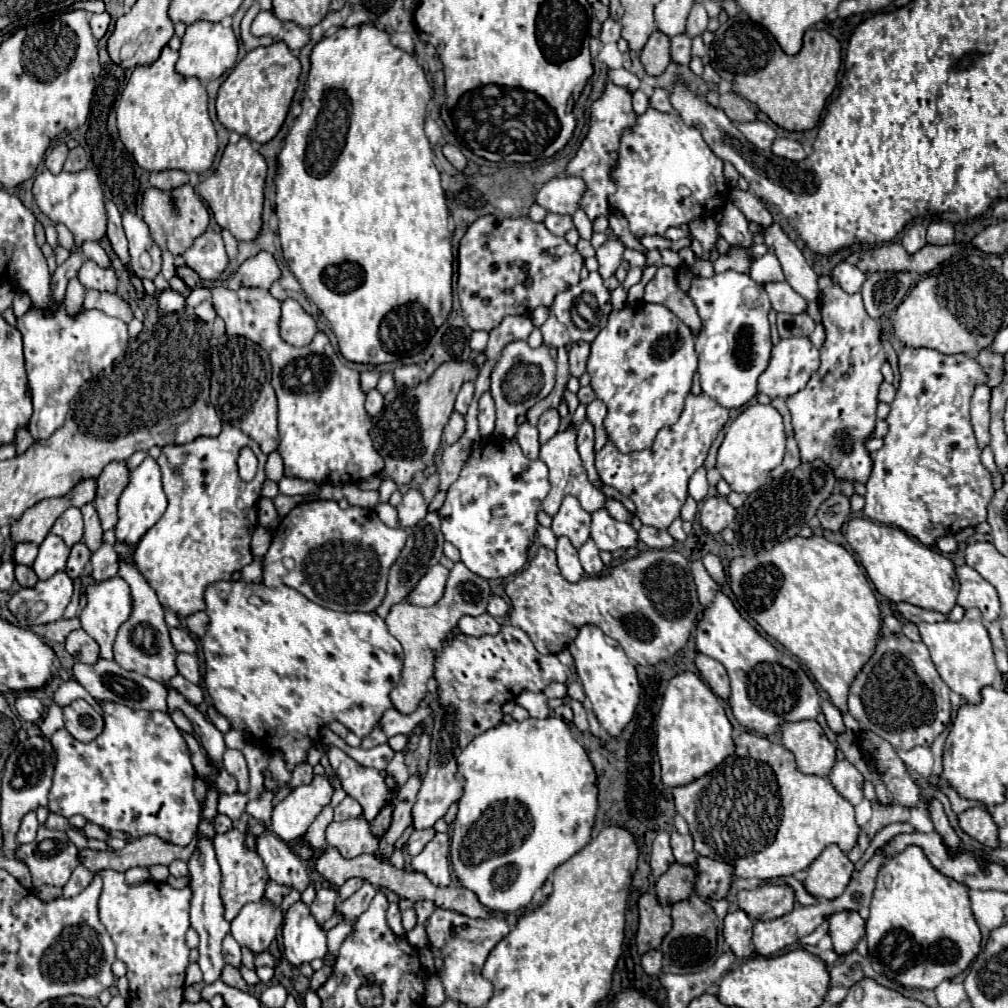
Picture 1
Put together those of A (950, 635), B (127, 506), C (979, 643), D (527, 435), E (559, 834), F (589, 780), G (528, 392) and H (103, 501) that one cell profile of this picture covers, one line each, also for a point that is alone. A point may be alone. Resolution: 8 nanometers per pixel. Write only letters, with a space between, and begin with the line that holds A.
A C
B
D
E F
G
H

